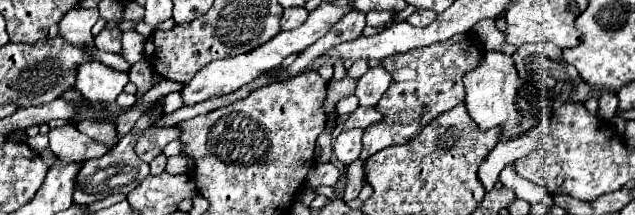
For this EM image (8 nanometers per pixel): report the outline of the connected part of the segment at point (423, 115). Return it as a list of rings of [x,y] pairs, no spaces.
[[[464,33],[426,47],[410,49],[400,61],[382,59],[380,65],[392,75],[392,81],[376,105],[376,109],[382,113],[382,121],[370,125],[370,129],[364,129],[364,147],[360,159],[368,159],[370,155],[390,145],[408,143],[440,113],[460,105],[464,101],[462,77],[480,65],[482,55],[484,51],[476,43],[474,35]]]

